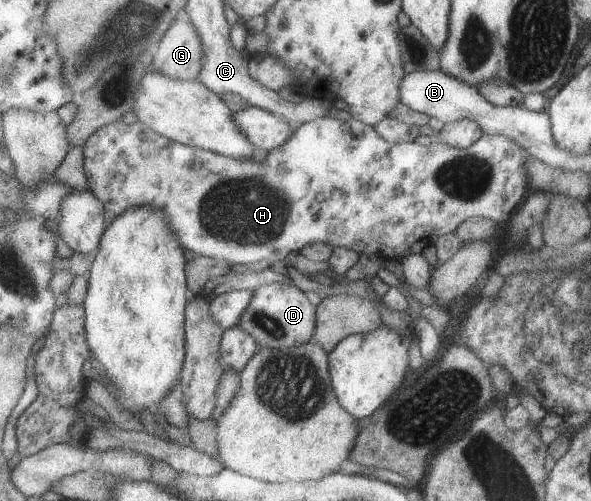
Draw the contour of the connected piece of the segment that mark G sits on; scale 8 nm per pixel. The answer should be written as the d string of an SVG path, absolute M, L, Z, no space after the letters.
M182 16L168 29L161 45L154 51L156 70L176 80L199 80L204 64L204 41L196 25L187 17Z

